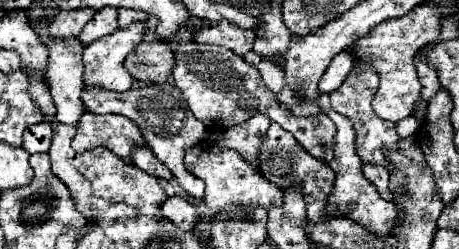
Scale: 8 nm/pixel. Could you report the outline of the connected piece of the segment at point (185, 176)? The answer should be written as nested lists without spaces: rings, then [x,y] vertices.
[[[148,84],[142,88],[132,88],[128,92],[104,92],[102,88],[84,88],[82,90],[82,100],[88,106],[90,112],[96,114],[120,114],[120,116],[128,116],[130,120],[134,120],[134,124],[142,130],[146,144],[150,146],[150,150],[156,154],[156,158],[168,166],[168,170],[172,172],[172,176],[178,180],[178,184],[194,198],[204,198],[204,182],[196,176],[192,176],[186,168],[184,168],[184,152],[196,144],[202,142],[206,138],[206,126],[194,118],[194,114],[188,110],[188,104],[182,98],[182,92],[170,84]]]

